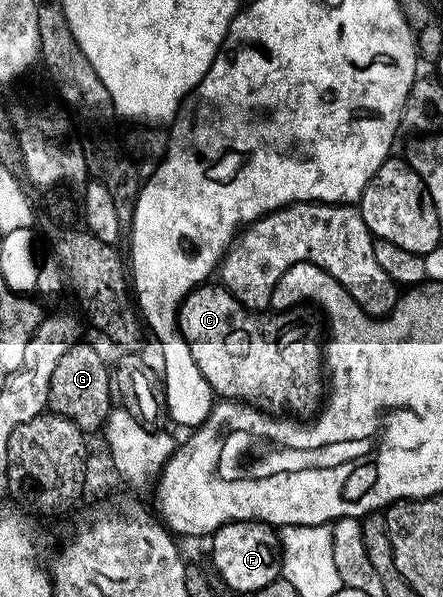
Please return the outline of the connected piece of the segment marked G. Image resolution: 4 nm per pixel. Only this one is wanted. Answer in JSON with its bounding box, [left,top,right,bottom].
[48,342,114,434]

